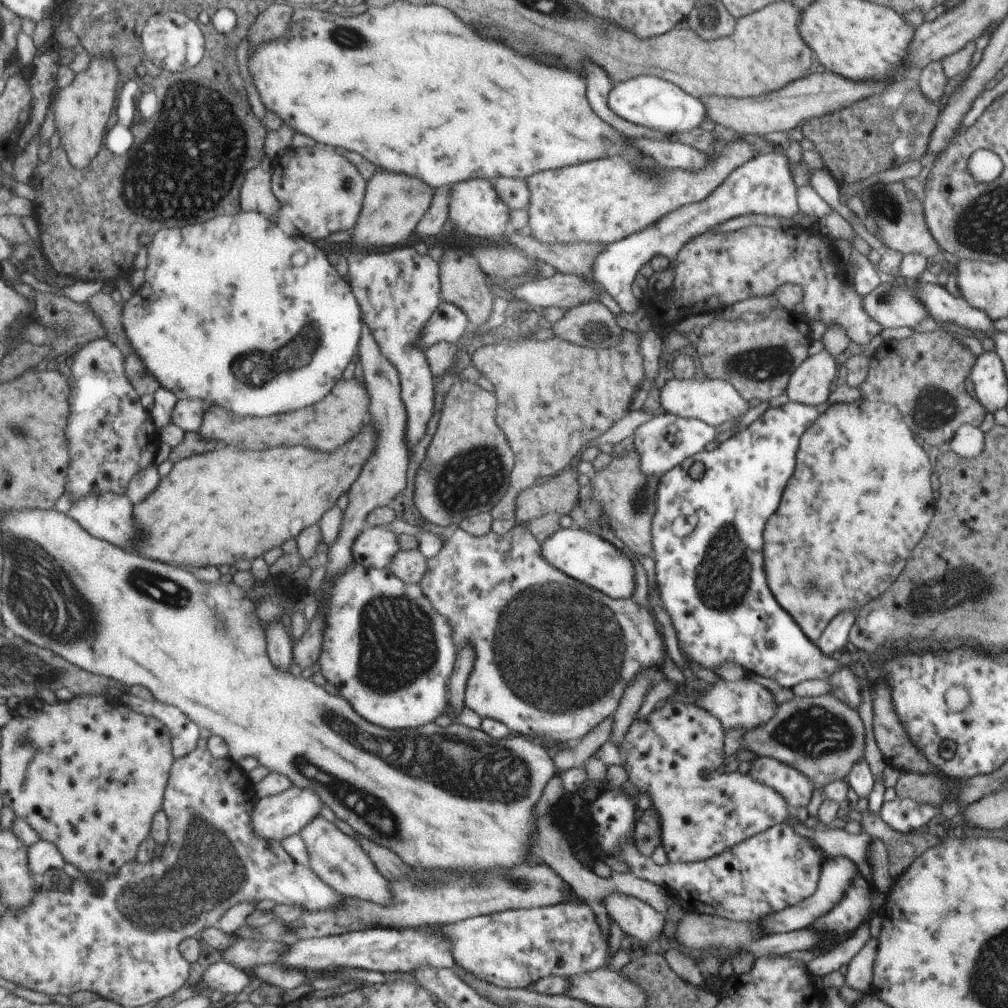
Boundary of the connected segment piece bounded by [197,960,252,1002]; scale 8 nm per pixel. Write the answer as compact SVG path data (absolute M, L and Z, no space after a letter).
M225 961L209 965L209 967L197 974L199 982L197 986L203 990L213 990L213 999L224 994L238 994L251 982L252 975Z

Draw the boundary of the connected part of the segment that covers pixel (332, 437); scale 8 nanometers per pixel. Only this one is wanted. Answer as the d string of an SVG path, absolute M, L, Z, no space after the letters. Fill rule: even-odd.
M340 380L335 392L331 391L331 398L325 398L321 404L311 408L291 412L287 418L279 416L247 418L239 416L218 405L208 405L205 412L203 426L198 431L205 440L216 440L220 445L233 445L235 448L267 448L267 446L305 446L305 448L319 448L325 452L335 452L343 444L347 444L359 430L361 422L365 426L369 416L369 396L359 380ZM363 414L363 420L361 420Z

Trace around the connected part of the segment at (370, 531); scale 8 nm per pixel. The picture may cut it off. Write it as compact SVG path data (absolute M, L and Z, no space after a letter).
M365 526L351 544L354 562L365 568L387 569L397 551L399 544L396 534L384 526Z

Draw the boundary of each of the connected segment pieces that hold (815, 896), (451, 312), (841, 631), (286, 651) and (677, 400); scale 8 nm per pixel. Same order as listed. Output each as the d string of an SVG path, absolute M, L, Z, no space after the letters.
M827 858L822 863L821 872L819 872L819 878L813 894L793 906L779 910L779 912L773 912L773 914L767 914L765 918L759 918L757 920L757 930L761 930L762 935L768 935L793 932L811 926L817 918L821 918L823 914L827 914L843 898L845 890L851 886L851 882L857 876L857 872L858 868L849 858Z
M442 302L441 306L430 316L419 339L419 348L426 349L441 341L454 344L463 334L467 322L460 308L454 304Z
M845 608L831 620L826 630L822 632L822 638L818 639L818 644L825 656L832 656L833 652L846 644L849 628L855 624L857 610L857 608L855 610Z
M281 620L271 622L271 628L267 628L266 640L274 665L279 670L288 672L289 668L291 668L291 662L294 660L293 650L295 650L295 643L291 640L291 636L289 636L289 632L283 626Z
M699 373L688 379L676 379L673 377L671 380L663 381L663 386L659 388L657 394L660 408L665 410L665 413L680 416L681 418L695 418L707 424L707 426L720 426L725 420L734 421L745 408L747 408L747 401L741 400L741 394L737 390L733 390L733 385L727 381L714 380L701 376Z

